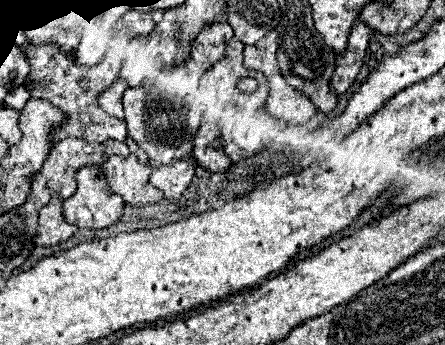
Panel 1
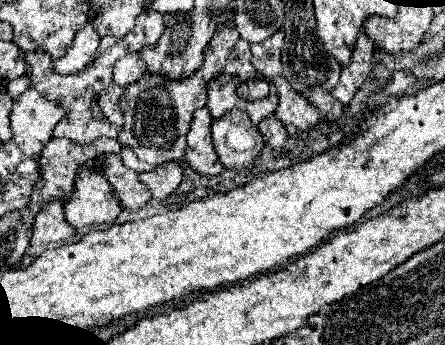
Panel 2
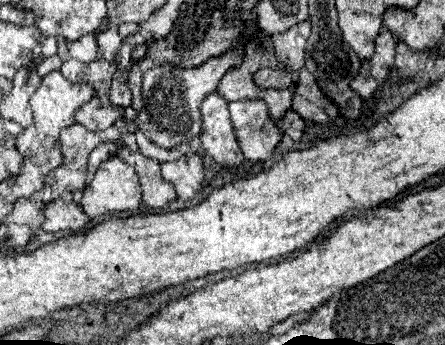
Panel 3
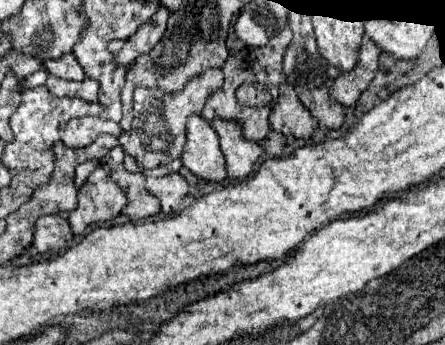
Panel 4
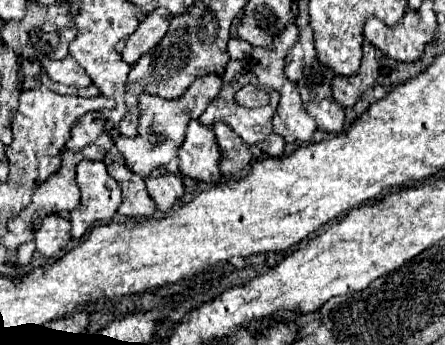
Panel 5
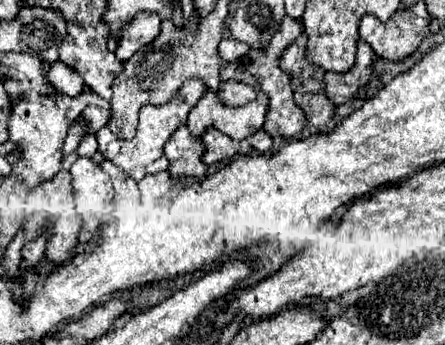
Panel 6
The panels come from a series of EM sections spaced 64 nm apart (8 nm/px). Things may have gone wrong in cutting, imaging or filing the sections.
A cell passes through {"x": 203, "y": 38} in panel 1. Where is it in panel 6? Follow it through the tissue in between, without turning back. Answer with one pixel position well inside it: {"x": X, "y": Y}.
{"x": 156, "y": 124}

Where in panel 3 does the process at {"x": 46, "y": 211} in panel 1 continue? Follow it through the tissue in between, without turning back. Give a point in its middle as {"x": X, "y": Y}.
{"x": 60, "y": 217}

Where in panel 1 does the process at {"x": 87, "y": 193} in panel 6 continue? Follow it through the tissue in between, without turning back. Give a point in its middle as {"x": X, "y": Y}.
{"x": 95, "y": 206}

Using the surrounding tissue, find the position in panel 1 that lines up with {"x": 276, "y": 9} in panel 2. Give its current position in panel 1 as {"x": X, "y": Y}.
{"x": 271, "y": 8}

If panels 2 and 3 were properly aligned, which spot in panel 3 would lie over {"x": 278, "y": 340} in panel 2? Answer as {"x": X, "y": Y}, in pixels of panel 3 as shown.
{"x": 290, "y": 323}

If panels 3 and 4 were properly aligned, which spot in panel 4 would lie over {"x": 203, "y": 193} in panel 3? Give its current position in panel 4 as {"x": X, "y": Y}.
{"x": 186, "y": 204}

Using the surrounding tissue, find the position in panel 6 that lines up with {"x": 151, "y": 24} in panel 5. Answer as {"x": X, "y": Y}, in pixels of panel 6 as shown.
{"x": 138, "y": 24}

